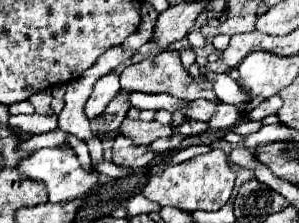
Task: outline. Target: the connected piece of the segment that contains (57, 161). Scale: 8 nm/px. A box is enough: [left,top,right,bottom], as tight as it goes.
[17,148,99,202]

